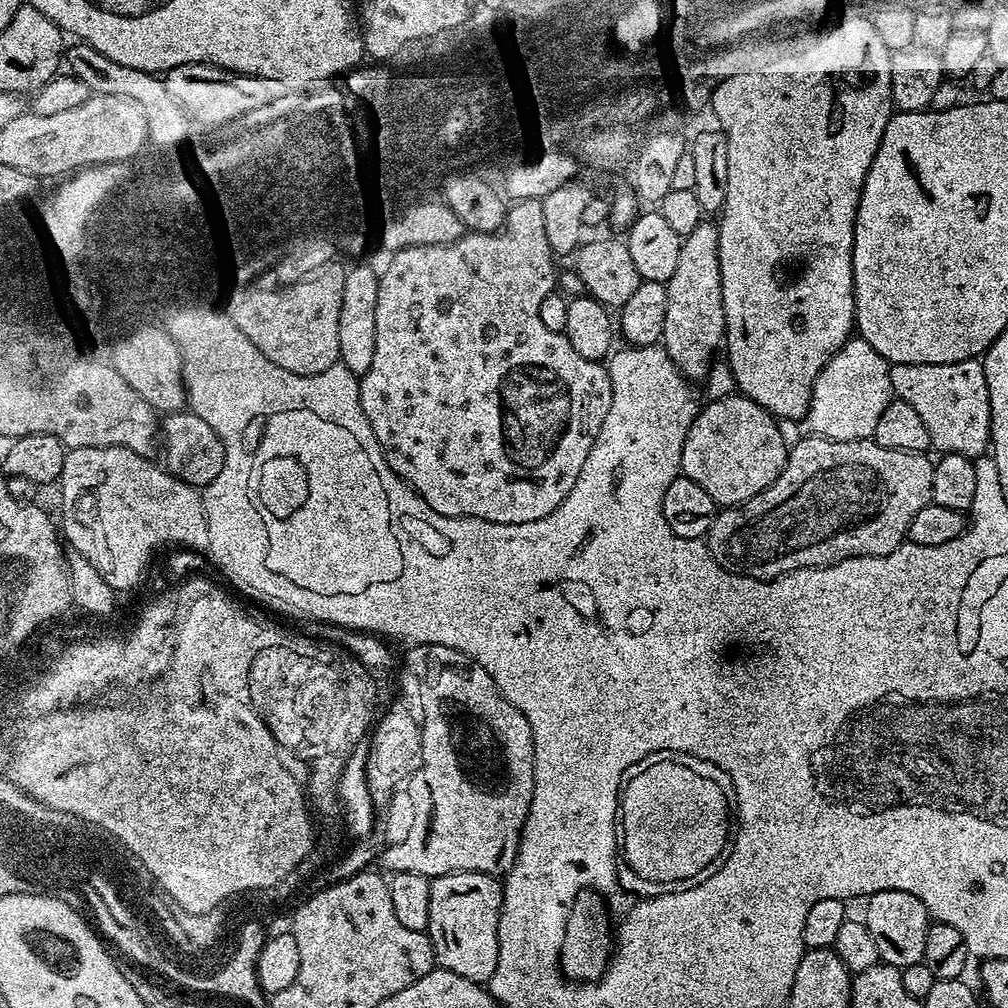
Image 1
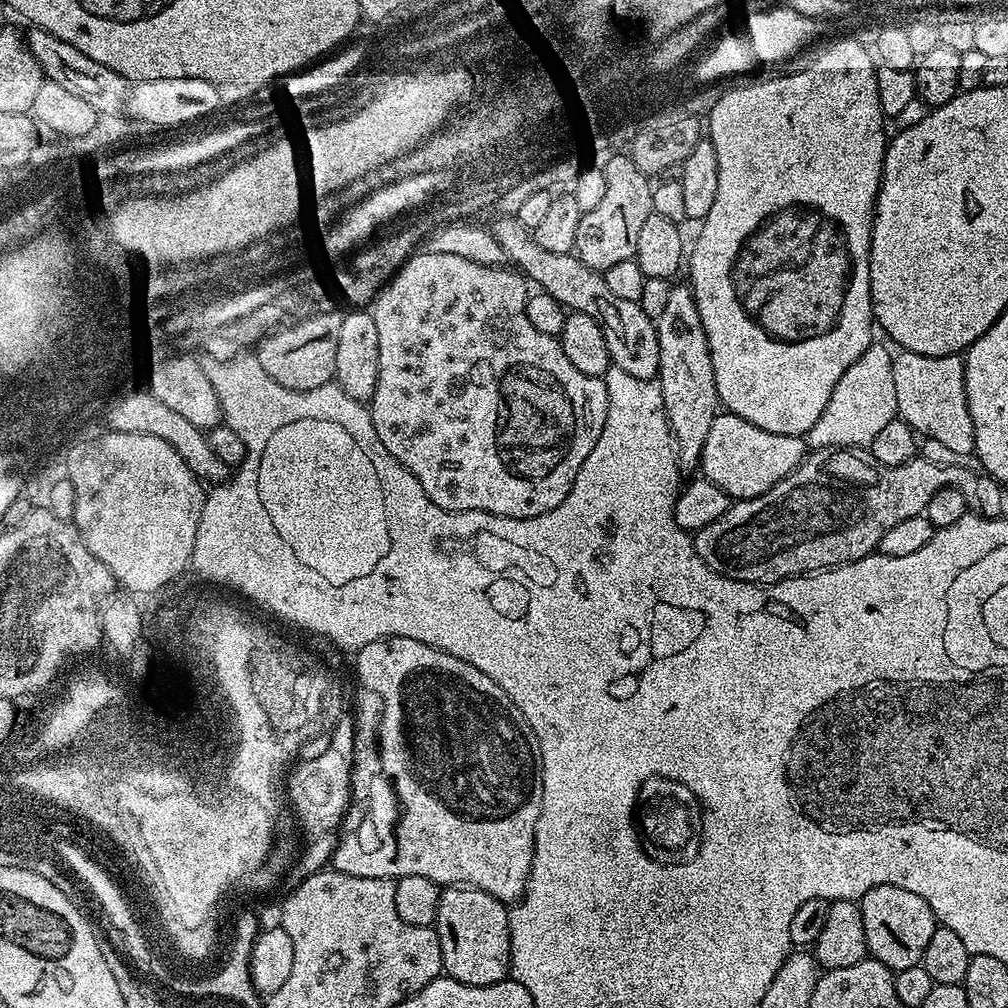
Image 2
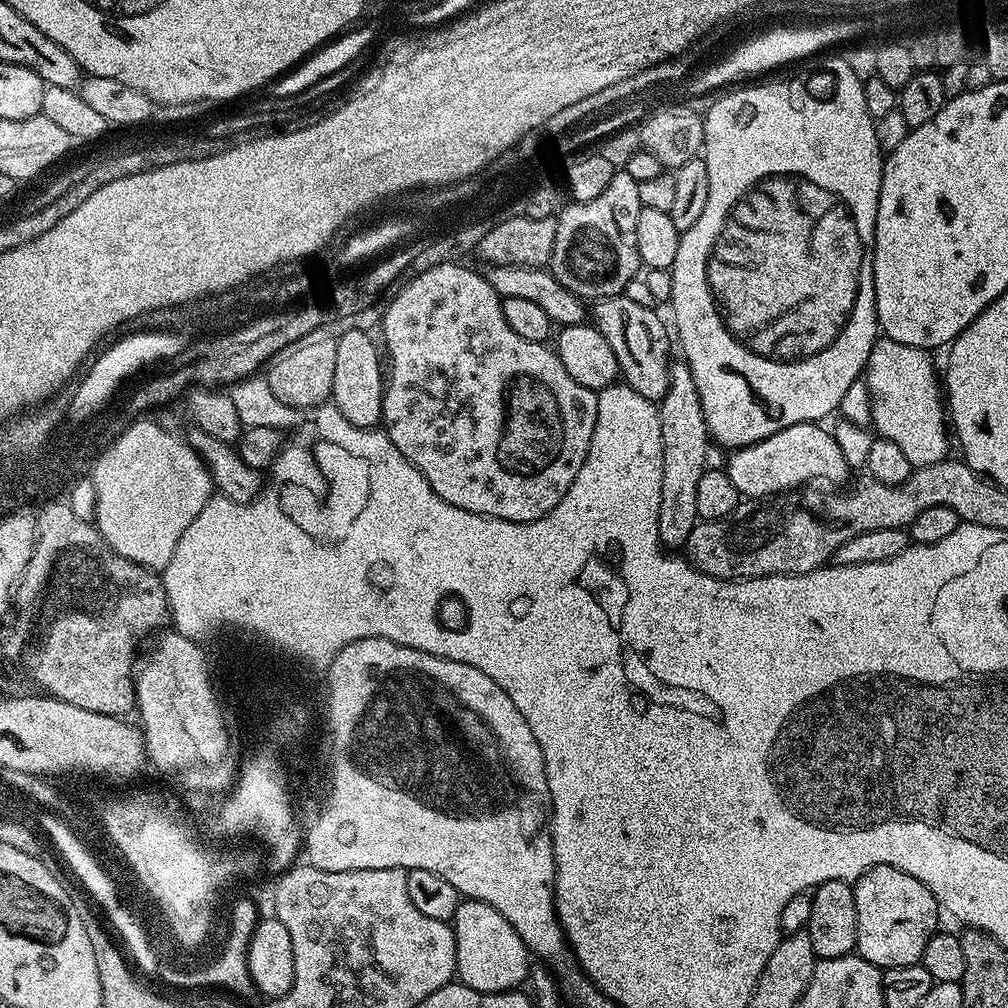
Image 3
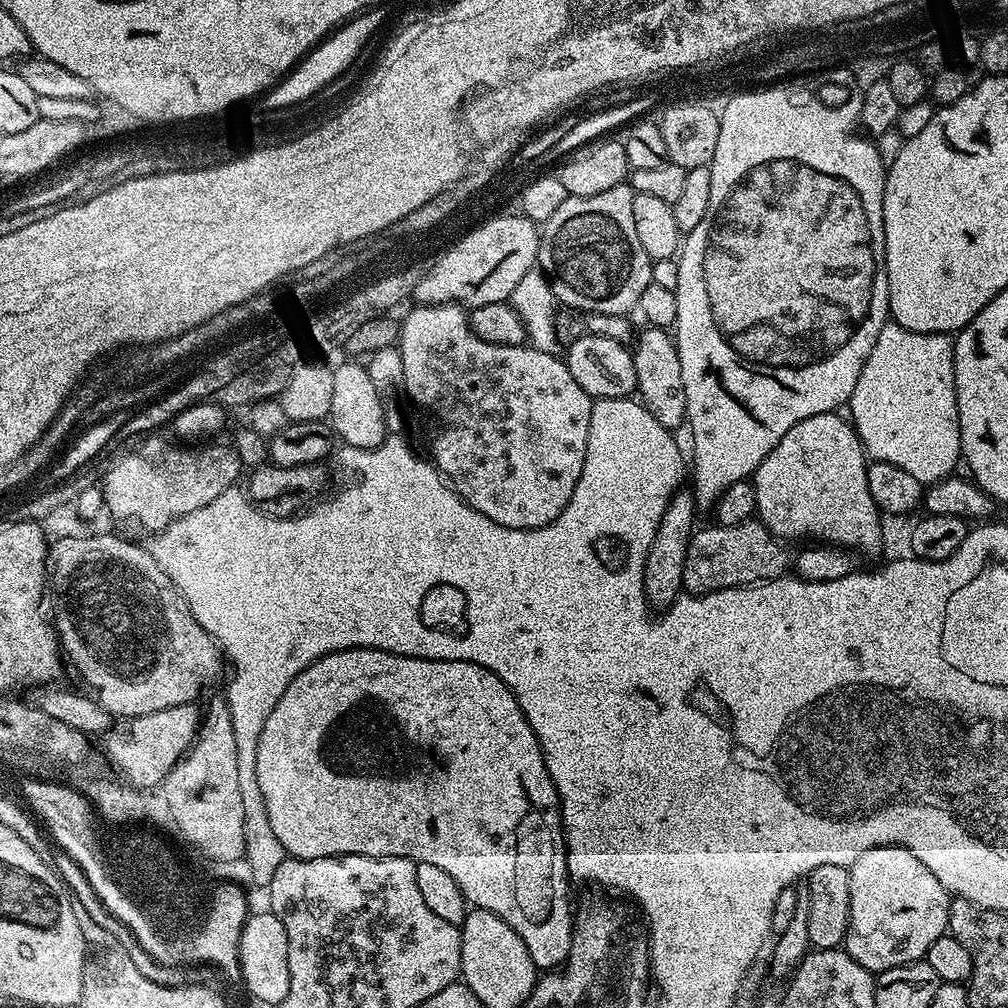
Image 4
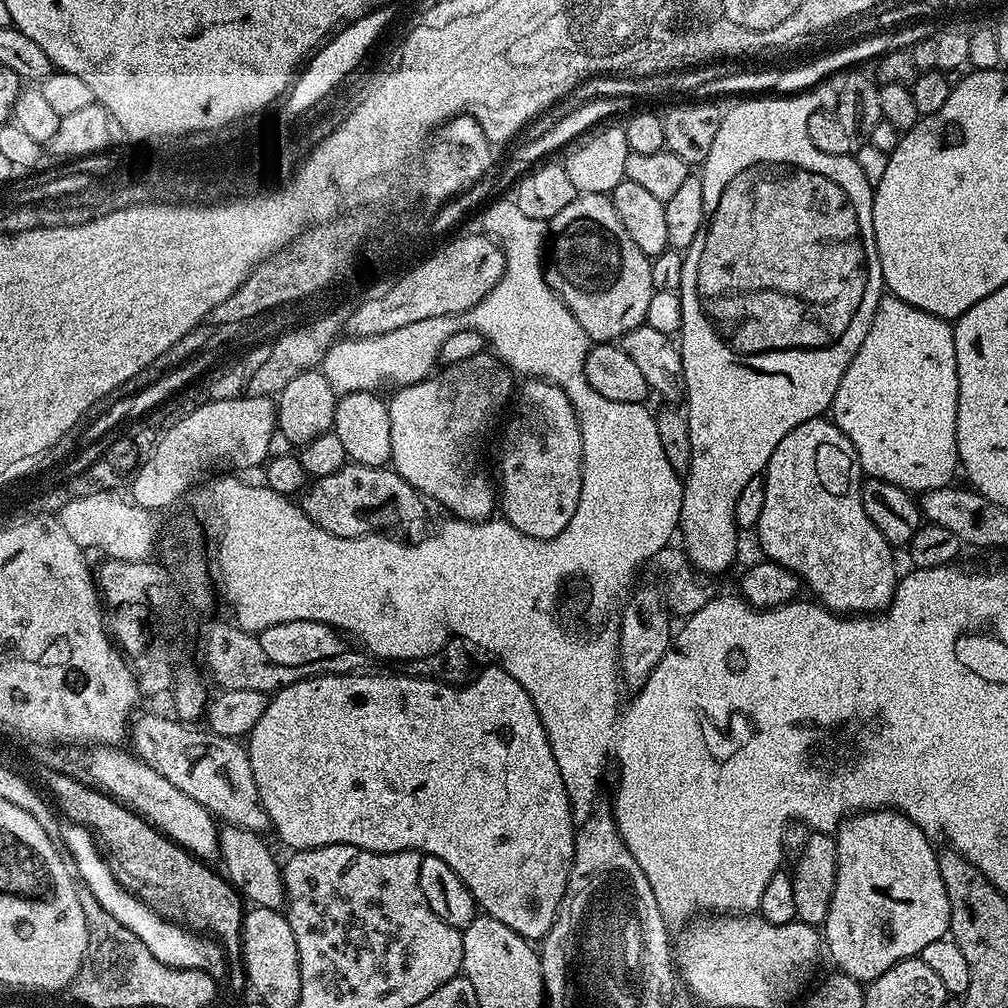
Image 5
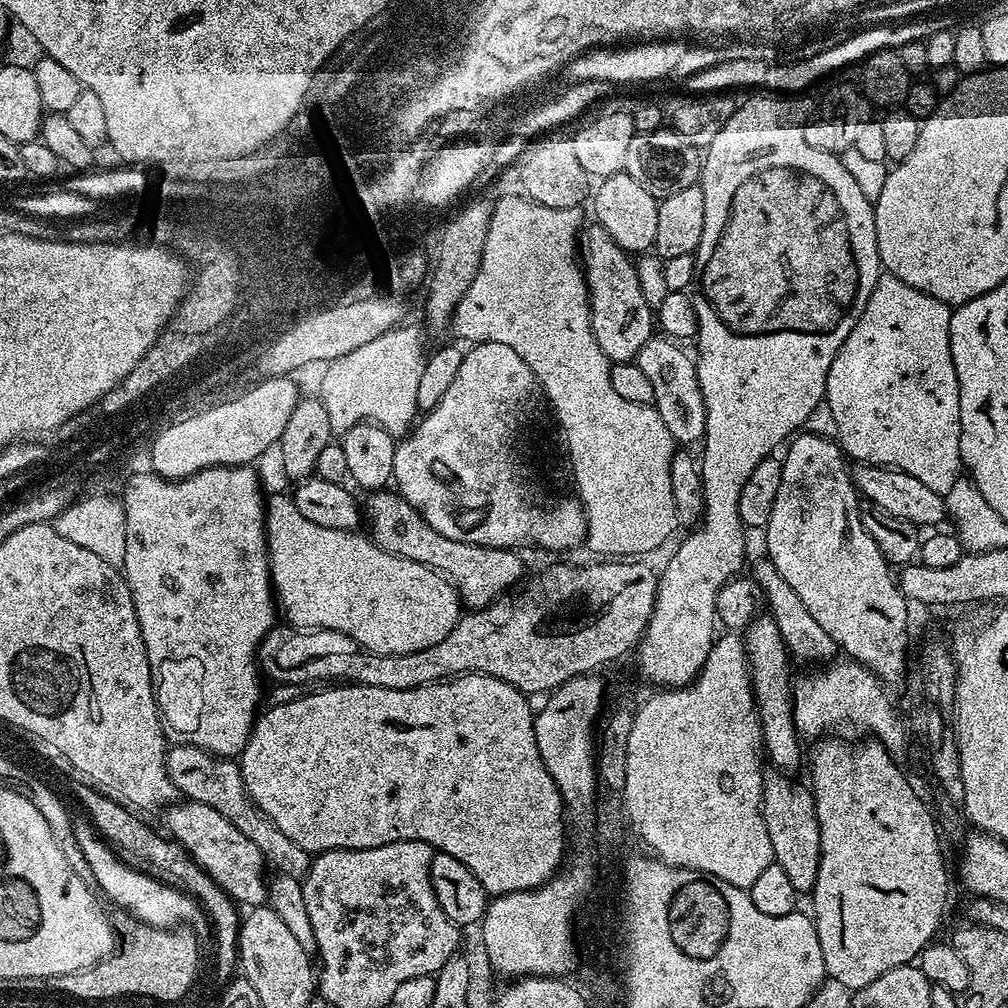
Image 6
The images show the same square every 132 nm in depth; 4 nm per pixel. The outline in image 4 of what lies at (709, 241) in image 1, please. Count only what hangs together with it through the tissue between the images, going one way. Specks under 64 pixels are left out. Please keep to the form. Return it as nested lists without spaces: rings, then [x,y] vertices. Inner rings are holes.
[[[688,490],[676,491],[666,506],[666,514],[662,514],[662,522],[658,522],[658,530],[654,534],[654,542],[650,542],[650,550],[646,558],[644,593],[648,599],[649,609],[669,608],[676,597],[681,595],[684,586],[682,570],[686,566],[688,543],[697,527],[696,515],[698,515],[696,497]]]

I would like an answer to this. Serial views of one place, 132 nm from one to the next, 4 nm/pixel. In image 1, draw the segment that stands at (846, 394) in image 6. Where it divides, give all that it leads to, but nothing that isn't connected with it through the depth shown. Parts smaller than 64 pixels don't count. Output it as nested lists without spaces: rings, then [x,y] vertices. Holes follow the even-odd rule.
[[[977,357],[954,363],[898,363],[889,367],[893,395],[913,406],[926,430],[930,433],[932,448],[940,454],[962,453],[975,460],[987,453],[991,443],[992,415],[990,414],[989,390],[983,361]]]

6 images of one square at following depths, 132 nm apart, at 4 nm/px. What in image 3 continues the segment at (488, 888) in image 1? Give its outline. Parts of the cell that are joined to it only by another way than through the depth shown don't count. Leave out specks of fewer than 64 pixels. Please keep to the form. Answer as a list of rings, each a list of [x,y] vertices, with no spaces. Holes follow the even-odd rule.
[[[461,899],[452,924],[456,935],[456,976],[459,983],[479,992],[511,992],[529,979],[530,953],[522,938],[485,900]]]

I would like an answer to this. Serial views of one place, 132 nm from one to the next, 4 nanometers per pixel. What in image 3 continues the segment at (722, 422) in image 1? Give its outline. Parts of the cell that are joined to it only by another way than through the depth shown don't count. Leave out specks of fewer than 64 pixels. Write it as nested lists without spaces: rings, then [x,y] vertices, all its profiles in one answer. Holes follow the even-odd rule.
[[[813,422],[811,424],[795,424],[794,426],[786,426],[782,430],[778,430],[778,434],[770,434],[770,438],[766,438],[765,440],[759,440],[756,444],[751,444],[750,446],[746,446],[745,448],[738,448],[735,449],[731,453],[732,456],[728,460],[728,464],[726,463],[726,471],[728,477],[730,478],[730,482],[734,482],[734,486],[738,486],[738,490],[742,493],[745,497],[748,498],[763,498],[766,496],[774,496],[781,492],[791,492],[793,490],[799,490],[805,486],[811,485],[813,482],[820,482],[816,480],[825,480],[825,485],[828,486],[840,486],[845,483],[843,482],[844,479],[848,476],[848,460],[844,457],[844,448],[842,445],[839,444],[838,441],[835,440],[834,437],[831,436],[830,433],[827,432],[826,429],[820,428],[824,427],[821,426],[819,423]]]

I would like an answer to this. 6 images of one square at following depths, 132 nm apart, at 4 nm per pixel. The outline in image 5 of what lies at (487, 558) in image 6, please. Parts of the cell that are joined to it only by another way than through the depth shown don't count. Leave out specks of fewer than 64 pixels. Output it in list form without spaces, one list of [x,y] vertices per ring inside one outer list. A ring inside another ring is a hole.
[[[349,462],[334,474],[315,477],[303,489],[298,503],[310,522],[338,538],[384,534],[389,530],[408,538],[420,538],[426,532],[423,508],[425,497],[391,466],[379,468]]]

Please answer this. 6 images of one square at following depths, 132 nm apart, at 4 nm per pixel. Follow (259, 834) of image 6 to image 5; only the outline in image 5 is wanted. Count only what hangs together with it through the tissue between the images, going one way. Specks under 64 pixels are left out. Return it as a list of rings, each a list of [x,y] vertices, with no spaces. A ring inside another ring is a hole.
[[[142,712],[131,721],[130,744],[132,740],[132,746],[130,748],[135,755],[146,762],[146,766],[158,770],[162,778],[178,786],[182,794],[190,794],[194,802],[202,802],[202,806],[206,806],[206,810],[211,812],[217,821],[259,834],[269,831],[268,815],[262,806],[262,798],[258,794],[258,782],[254,782],[254,770],[250,770],[248,749],[239,739],[219,736],[203,727],[196,728],[200,726],[189,726],[171,715],[168,717],[159,716],[156,712]]]

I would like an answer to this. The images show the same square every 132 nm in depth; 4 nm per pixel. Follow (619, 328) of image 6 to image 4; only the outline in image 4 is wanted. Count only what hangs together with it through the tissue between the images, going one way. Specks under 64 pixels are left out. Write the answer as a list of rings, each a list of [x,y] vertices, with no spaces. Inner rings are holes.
[[[631,183],[615,184],[610,190],[593,196],[569,196],[555,210],[554,214],[540,228],[539,271],[548,278],[552,294],[561,305],[577,308],[580,314],[631,313],[639,305],[642,290],[652,282],[652,259],[642,250],[638,242],[638,230],[634,230],[634,206]]]

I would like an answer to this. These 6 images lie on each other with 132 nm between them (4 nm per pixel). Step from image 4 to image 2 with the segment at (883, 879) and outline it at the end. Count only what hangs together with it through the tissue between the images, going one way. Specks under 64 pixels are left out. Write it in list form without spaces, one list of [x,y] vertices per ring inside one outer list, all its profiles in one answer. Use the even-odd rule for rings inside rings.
[[[874,886],[861,895],[859,901],[862,910],[862,926],[866,926],[868,956],[877,959],[891,968],[894,973],[906,970],[921,963],[930,942],[930,934],[938,926],[936,916],[918,894],[902,890],[902,886]]]

